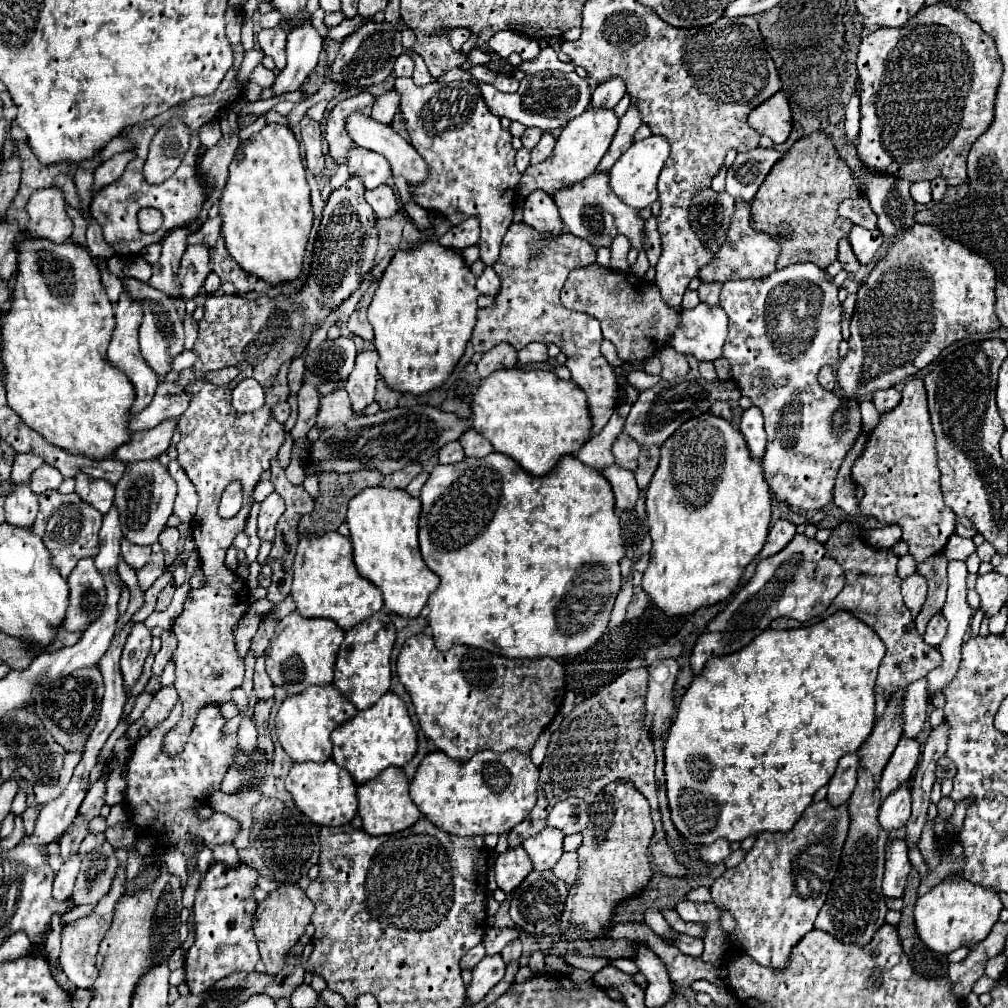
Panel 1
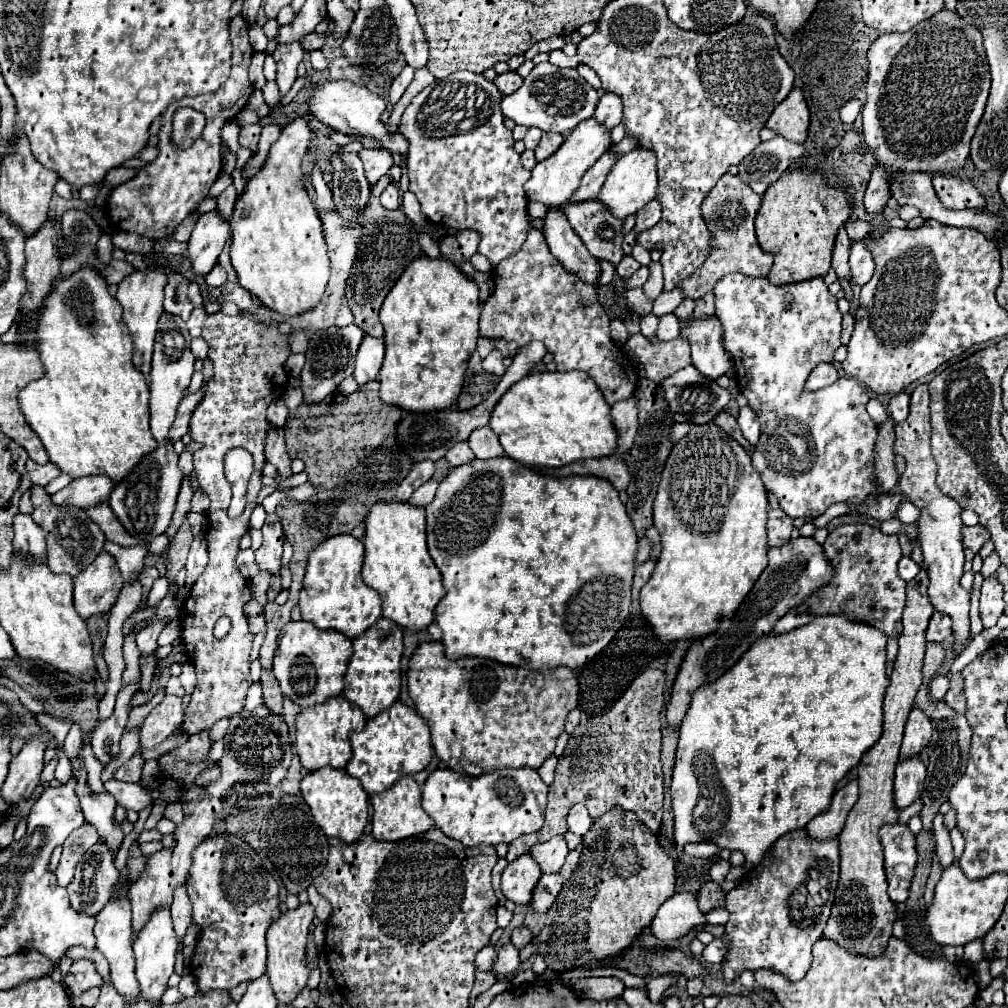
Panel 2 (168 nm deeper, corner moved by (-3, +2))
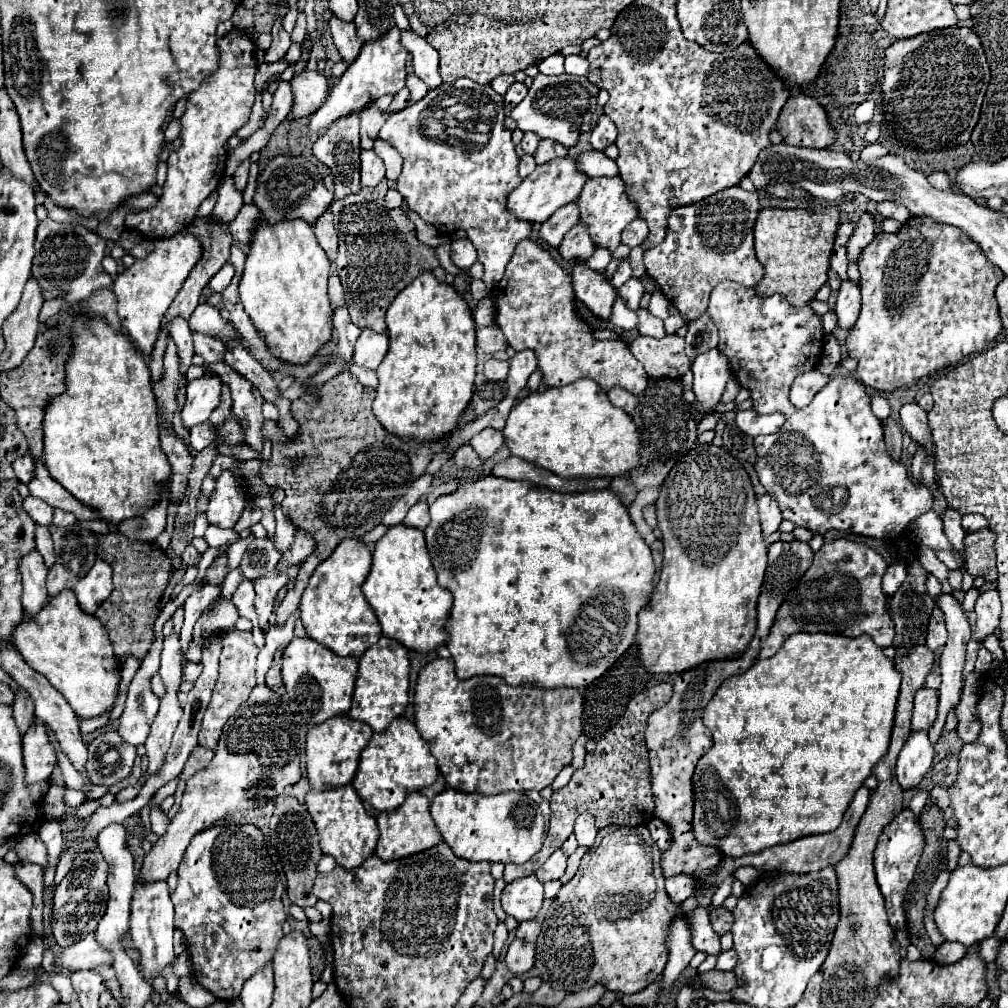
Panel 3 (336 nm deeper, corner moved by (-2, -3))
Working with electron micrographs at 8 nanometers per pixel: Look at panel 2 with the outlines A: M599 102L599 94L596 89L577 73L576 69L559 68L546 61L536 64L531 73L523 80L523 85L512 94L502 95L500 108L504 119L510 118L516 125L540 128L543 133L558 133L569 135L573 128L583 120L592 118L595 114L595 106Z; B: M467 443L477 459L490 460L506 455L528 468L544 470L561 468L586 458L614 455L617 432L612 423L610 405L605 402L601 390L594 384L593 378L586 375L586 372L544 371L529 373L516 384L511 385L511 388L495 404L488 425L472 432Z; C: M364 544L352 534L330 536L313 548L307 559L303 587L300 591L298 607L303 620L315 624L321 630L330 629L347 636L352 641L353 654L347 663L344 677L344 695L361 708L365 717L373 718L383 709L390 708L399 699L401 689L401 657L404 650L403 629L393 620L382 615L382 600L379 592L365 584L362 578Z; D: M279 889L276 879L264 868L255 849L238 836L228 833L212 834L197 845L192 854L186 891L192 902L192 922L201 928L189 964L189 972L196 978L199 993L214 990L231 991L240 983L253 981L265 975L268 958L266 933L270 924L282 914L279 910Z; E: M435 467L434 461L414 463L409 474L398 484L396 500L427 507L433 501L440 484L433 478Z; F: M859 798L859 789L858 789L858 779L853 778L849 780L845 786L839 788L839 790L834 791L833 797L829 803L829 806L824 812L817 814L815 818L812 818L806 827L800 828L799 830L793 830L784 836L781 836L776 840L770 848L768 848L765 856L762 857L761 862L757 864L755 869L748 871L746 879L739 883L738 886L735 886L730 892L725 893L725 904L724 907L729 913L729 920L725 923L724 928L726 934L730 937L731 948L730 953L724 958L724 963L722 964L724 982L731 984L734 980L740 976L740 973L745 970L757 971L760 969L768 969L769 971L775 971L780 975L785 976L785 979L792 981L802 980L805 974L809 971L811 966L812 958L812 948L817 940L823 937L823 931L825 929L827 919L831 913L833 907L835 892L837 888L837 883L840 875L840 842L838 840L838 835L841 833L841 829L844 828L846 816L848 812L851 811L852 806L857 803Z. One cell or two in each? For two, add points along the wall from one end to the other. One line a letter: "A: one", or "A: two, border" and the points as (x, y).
A: one
B: two, border (488, 424), (497, 436), (505, 454)
C: two, border (382, 615), (367, 627), (352, 641)
D: one
E: two, border (432, 477), (422, 483), (408, 497), (408, 501)
F: two, border (806, 827), (806, 831), (814, 838), (825, 839), (834, 835), (837, 836)

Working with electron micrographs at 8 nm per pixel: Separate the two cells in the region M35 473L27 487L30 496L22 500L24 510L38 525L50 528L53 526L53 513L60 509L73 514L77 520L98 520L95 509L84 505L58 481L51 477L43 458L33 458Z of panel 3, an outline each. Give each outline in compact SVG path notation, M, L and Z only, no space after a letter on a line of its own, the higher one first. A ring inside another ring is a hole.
M33 458L33 461L35 462L35 473L27 484L30 496L46 501L53 509L73 514L77 520L98 520L95 509L90 509L84 505L84 502L74 498L58 481L51 477L43 458Z
M29 496L23 498L22 506L24 506L26 513L28 513L38 525L44 525L44 527L47 528L53 526L53 513L55 513L55 509L48 505L46 501L38 497Z

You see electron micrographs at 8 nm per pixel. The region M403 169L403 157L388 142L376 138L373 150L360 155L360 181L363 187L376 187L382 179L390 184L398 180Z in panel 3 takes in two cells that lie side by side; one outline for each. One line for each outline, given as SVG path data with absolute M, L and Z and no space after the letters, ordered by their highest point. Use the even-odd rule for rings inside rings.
M376 138L373 150L380 156L382 162L384 162L385 179L390 184L393 184L398 180L398 176L400 176L403 169L403 157L401 157L401 153L397 152L395 147L390 146L388 142L380 138Z
M363 150L360 155L360 181L363 187L376 187L385 179L385 165L374 150Z

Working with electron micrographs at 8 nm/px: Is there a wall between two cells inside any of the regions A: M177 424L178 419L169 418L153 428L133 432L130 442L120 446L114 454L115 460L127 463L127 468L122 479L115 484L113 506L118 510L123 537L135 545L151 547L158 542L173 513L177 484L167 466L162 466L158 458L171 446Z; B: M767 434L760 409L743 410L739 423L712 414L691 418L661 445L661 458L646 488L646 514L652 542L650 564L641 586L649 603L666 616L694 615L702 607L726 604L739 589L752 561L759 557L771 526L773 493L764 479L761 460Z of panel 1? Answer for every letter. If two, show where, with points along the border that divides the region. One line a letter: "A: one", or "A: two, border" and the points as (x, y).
A: two, border (157, 459), (138, 459), (127, 463)
B: two, border (736, 424), (737, 430), (745, 440), (747, 450), (760, 461)

